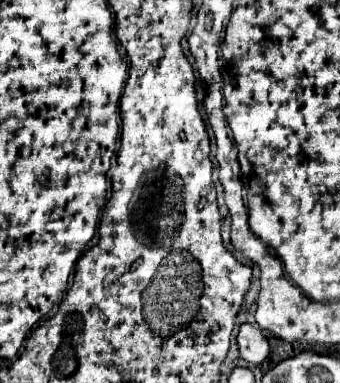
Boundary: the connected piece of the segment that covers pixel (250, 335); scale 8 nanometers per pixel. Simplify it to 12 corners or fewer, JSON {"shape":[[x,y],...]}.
{"shape":[[242,324],[240,356],[254,366],[270,352],[268,340],[256,326]]}

